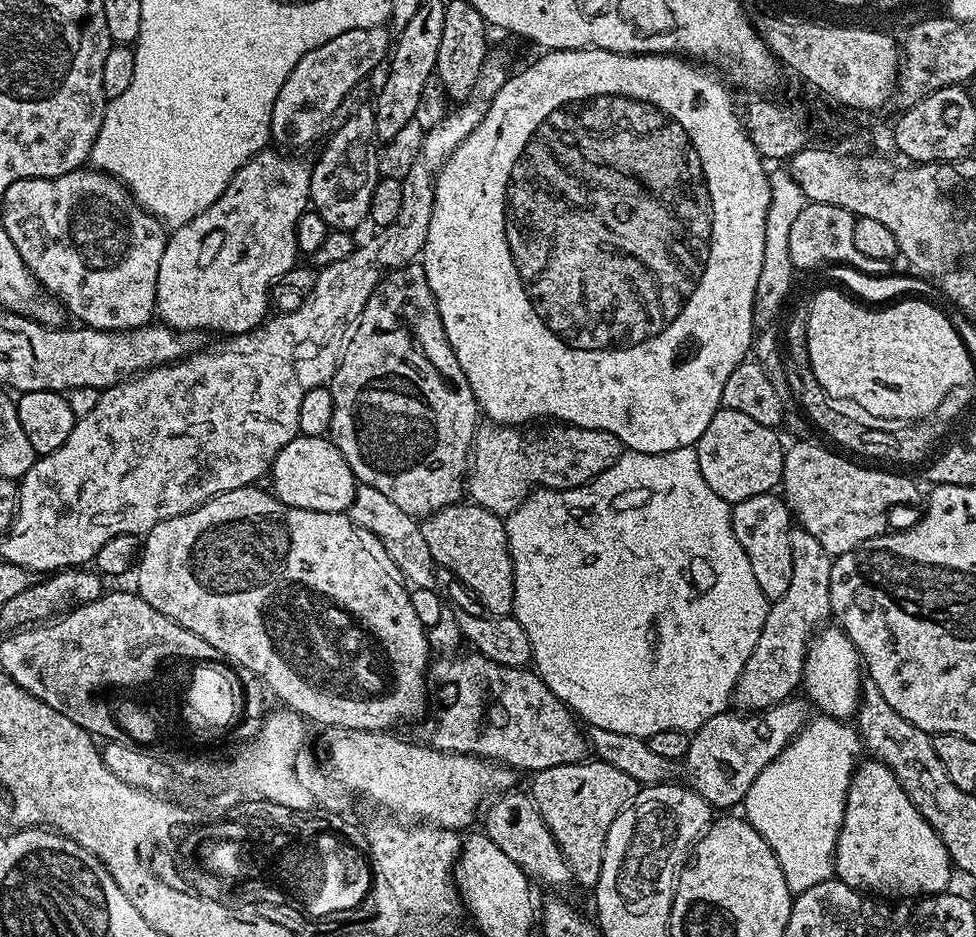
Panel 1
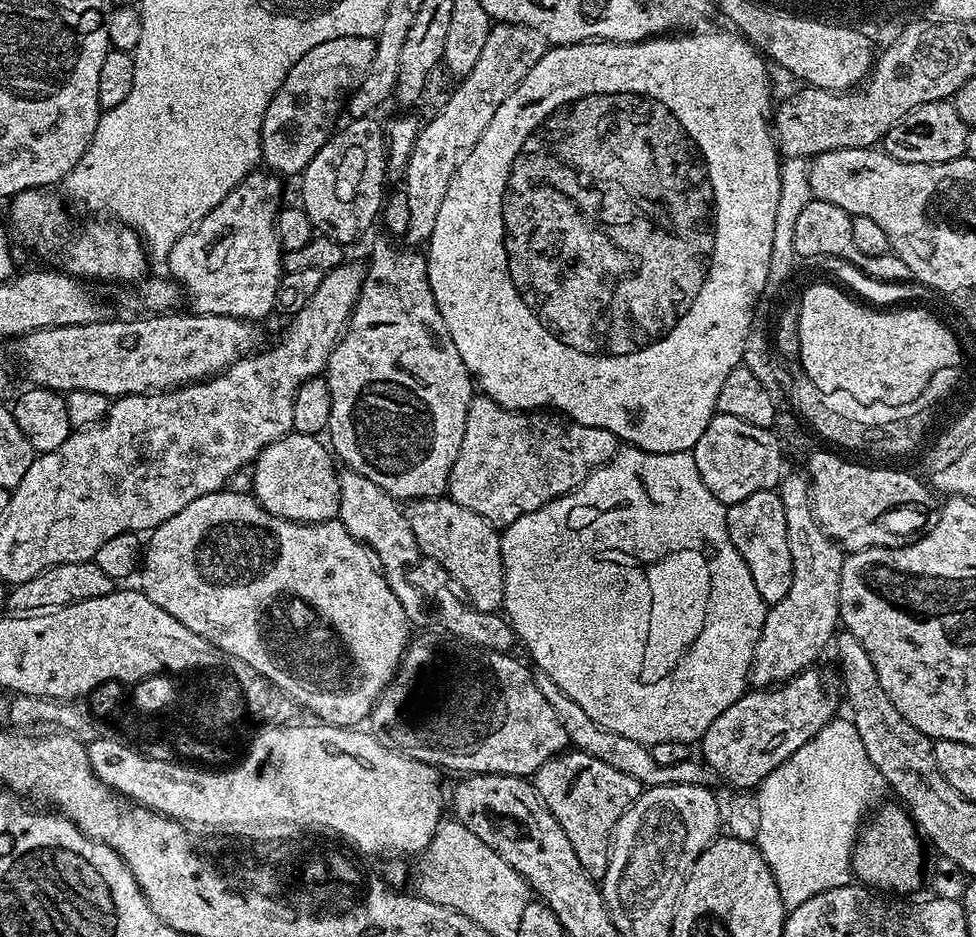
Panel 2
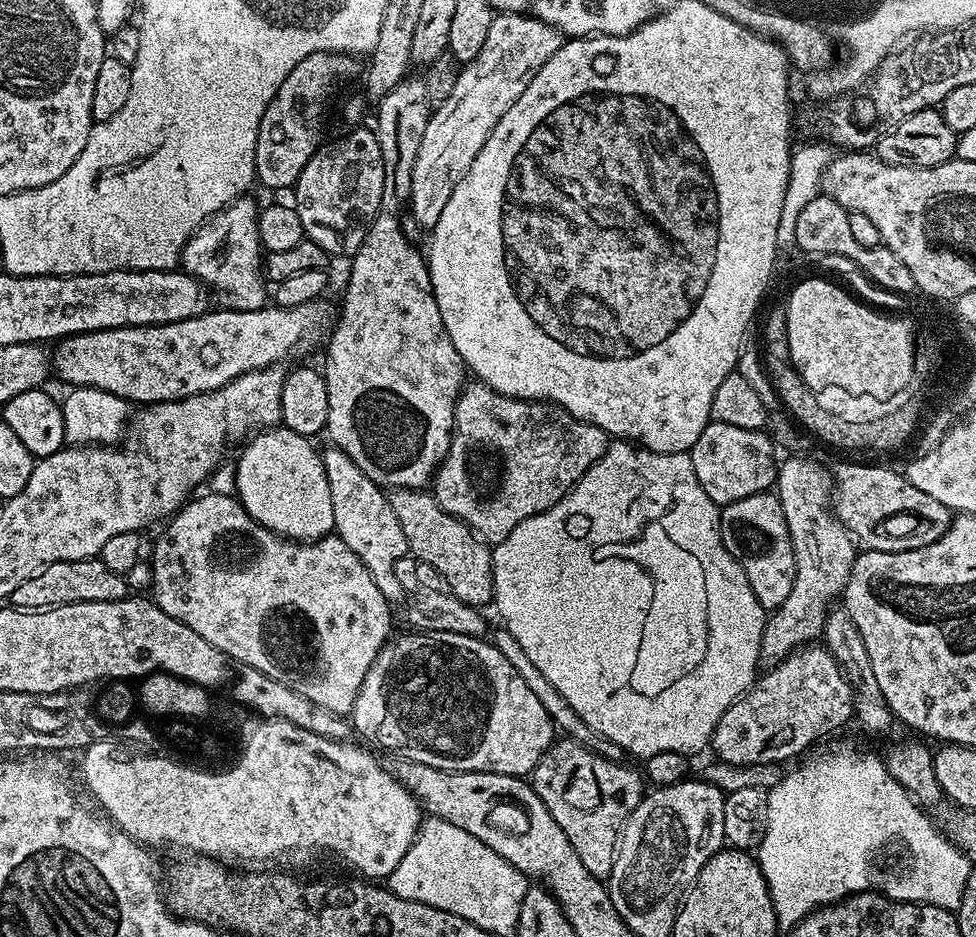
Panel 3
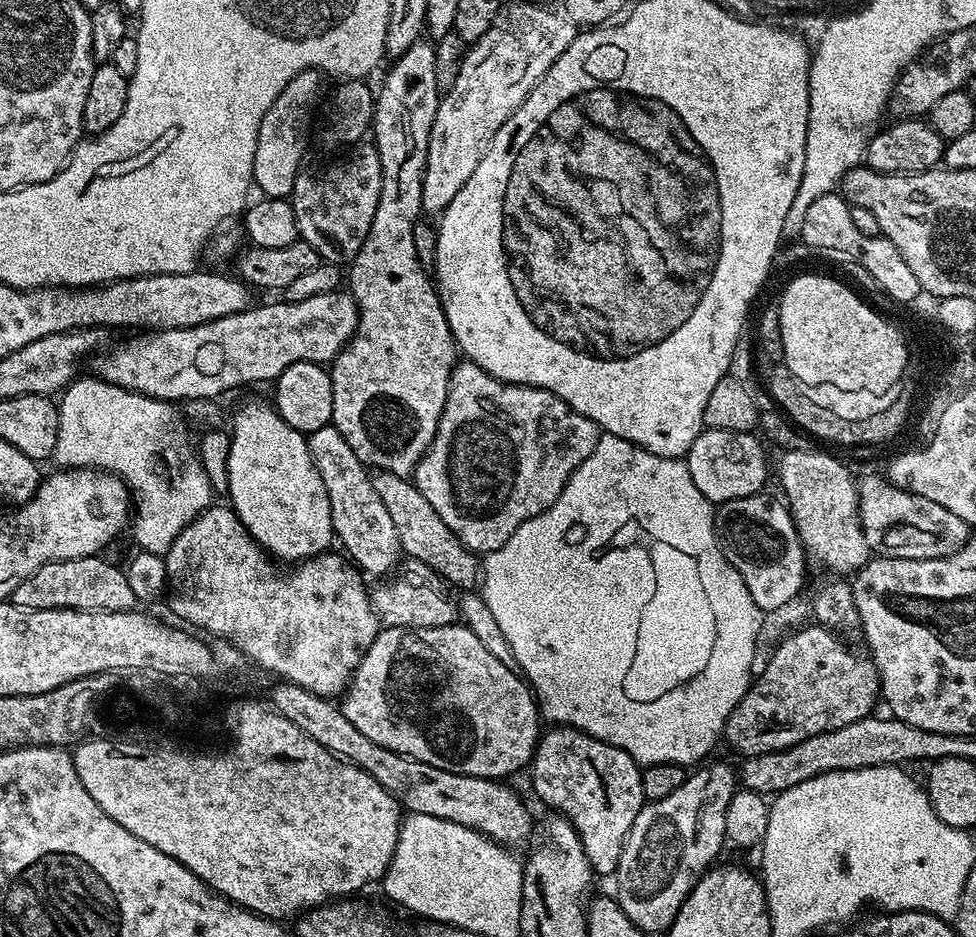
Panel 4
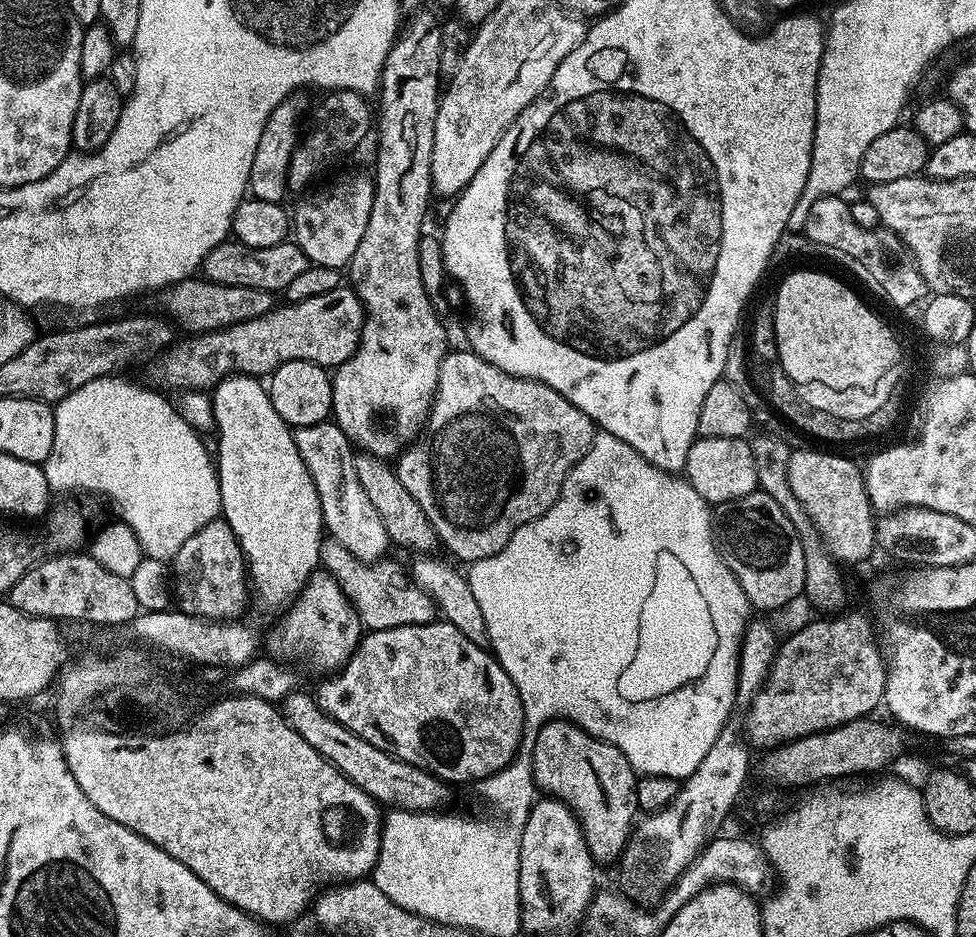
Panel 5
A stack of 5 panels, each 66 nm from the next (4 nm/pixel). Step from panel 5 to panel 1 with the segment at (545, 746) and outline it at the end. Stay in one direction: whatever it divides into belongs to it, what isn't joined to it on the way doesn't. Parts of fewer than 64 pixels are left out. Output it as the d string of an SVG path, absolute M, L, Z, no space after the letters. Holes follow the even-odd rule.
M585 758L579 764L550 766L535 773L531 780L532 801L538 806L550 834L554 834L570 866L573 881L588 890L595 889L602 874L606 834L614 818L635 800L638 783L629 774L597 758Z

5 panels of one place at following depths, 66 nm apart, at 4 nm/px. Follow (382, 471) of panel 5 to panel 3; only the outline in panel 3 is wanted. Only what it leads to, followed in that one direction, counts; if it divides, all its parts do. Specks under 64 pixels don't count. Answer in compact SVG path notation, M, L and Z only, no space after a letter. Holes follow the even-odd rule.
M397 488L389 495L388 501L395 516L398 517L398 523L402 525L402 534L406 534L409 553L413 557L416 555L422 563L429 564L445 580L443 583L447 585L453 596L457 596L472 608L487 609L487 604L489 607L493 603L492 548L458 518L446 514L446 510L442 510L442 506L431 491L419 488Z

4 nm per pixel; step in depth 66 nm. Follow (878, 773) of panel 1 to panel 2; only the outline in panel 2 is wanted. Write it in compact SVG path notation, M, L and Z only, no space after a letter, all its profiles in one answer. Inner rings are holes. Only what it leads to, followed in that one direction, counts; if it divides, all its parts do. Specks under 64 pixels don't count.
M891 803L882 805L876 813L873 811L870 819L861 827L856 845L852 848L852 871L859 883L873 890L879 890L884 894L912 894L908 892L916 892L924 884L925 845L922 843L922 836L916 823L907 811L899 803Z

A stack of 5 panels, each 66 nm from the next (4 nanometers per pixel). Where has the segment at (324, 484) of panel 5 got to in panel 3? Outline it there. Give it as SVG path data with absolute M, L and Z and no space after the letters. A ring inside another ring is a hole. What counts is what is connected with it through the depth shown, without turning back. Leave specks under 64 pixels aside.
M328 446L328 449L323 449L322 455L326 482L330 482L330 503L334 505L335 535L340 536L342 542L346 542L346 546L350 546L350 550L354 550L354 554L358 554L358 558L362 558L366 570L370 570L374 582L378 582L378 590L382 590L384 596L391 597L393 595L392 564L398 563L403 556L407 557L409 550L406 534L402 534L402 525L398 523L398 517L395 516L388 501L389 493L370 478L366 478L366 474L362 474L362 470L358 470L358 466L354 466L354 458L350 458L350 454L346 454L342 449Z

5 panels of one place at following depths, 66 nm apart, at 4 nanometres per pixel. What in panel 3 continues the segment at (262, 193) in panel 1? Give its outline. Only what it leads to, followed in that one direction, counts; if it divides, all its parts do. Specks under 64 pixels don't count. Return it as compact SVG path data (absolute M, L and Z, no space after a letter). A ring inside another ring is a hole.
M248 199L235 200L205 220L189 236L182 253L183 271L190 273L213 293L221 292L223 303L240 312L263 308L270 300L270 288L267 288L269 285L262 271L262 247L258 234L260 208Z

